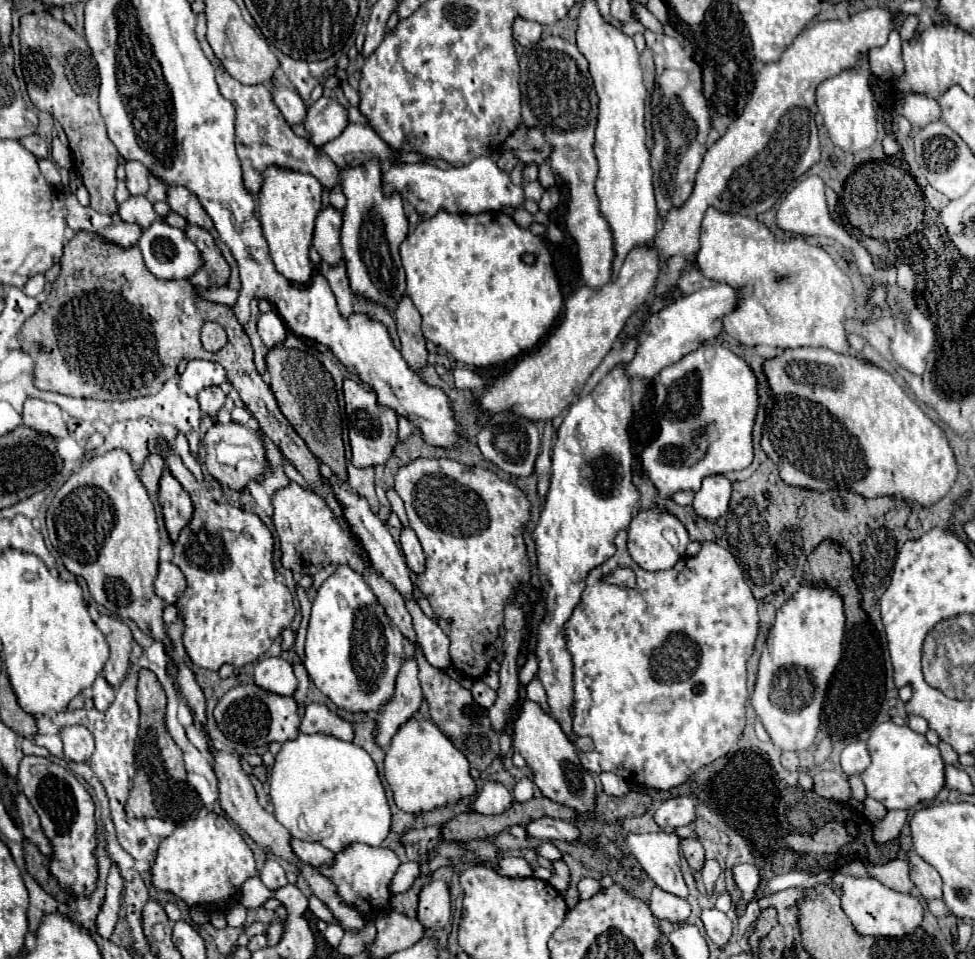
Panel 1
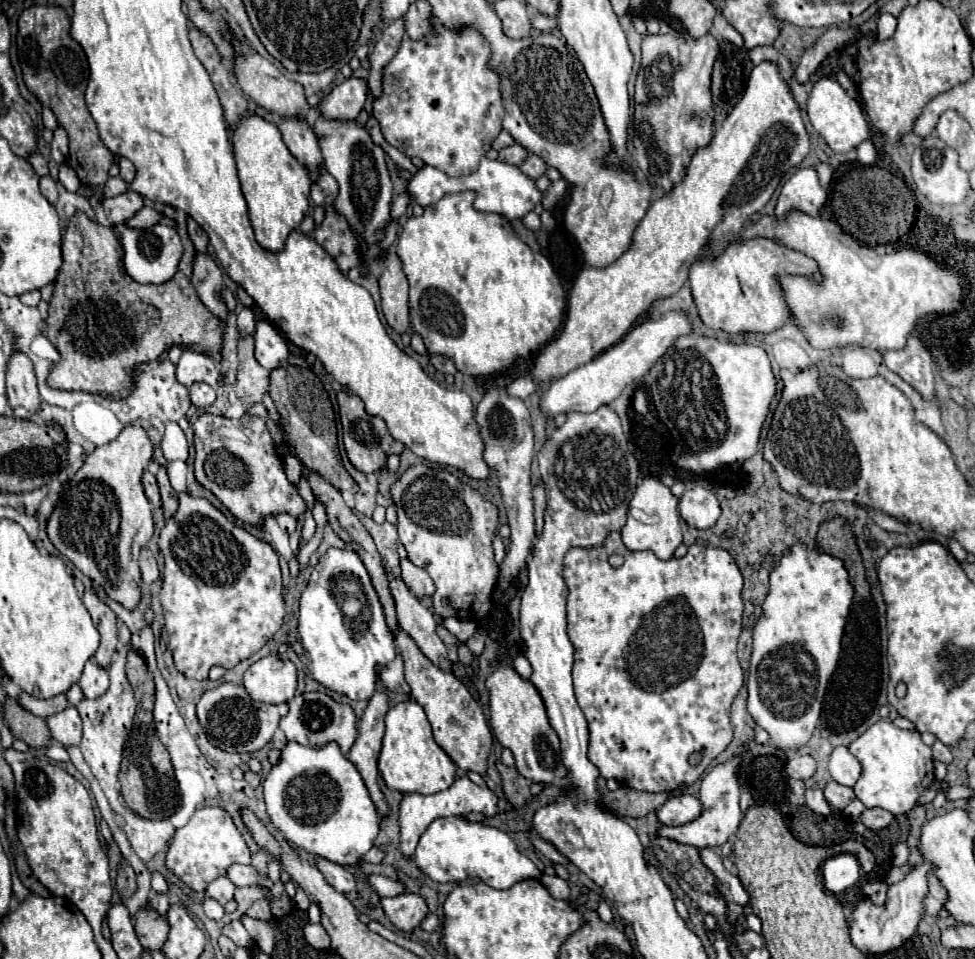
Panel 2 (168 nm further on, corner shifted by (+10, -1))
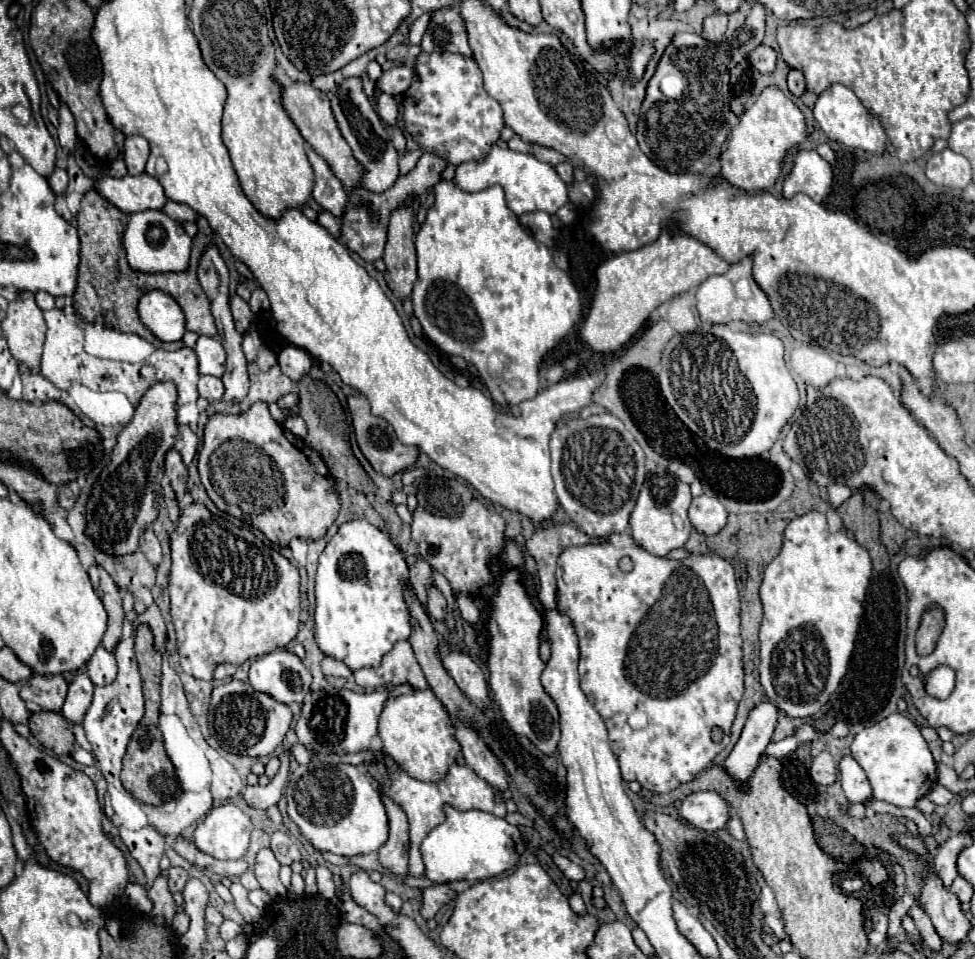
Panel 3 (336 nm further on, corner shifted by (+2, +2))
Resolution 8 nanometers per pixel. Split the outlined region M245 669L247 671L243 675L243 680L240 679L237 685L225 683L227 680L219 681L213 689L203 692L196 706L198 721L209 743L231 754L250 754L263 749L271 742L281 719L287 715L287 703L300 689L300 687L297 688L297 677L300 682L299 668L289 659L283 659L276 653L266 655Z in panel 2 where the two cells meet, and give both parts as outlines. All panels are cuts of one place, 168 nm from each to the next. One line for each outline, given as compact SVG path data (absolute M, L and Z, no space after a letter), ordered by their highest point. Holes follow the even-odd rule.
M276 653L266 655L245 669L247 671L240 682L254 701L268 704L288 703L300 689L297 688L297 677L300 682L299 668L289 659L283 659Z
M219 681L213 689L204 691L197 703L196 715L205 736L211 745L231 754L250 754L263 749L267 743L271 742L276 729L279 728L281 719L287 715L287 703L268 704L254 701L241 682L237 682L235 685L235 683L225 683L226 681Z

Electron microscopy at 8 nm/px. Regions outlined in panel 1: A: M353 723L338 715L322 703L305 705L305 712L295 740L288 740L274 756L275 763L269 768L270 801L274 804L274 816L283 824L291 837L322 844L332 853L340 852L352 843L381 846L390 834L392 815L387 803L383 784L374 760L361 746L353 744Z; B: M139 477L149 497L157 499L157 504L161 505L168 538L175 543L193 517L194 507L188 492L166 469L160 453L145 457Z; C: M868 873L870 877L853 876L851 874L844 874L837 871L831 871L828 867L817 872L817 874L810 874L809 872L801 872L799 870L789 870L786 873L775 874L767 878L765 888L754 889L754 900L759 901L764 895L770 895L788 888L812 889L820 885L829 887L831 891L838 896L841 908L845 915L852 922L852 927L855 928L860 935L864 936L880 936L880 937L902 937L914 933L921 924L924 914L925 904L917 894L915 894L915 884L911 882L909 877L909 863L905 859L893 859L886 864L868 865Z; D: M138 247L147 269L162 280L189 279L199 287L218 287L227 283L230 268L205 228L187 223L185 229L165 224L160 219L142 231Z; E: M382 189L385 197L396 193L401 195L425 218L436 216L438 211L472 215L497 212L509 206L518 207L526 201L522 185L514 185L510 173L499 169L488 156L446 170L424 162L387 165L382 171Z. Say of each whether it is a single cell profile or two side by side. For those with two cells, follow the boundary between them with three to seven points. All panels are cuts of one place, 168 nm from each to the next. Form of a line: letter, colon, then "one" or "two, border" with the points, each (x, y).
A: two, border (299, 731), (305, 733), (325, 733), (338, 739), (351, 741)
B: two, border (165, 469), (161, 472), (158, 481), (157, 498)
C: two, border (870, 877), (896, 891), (914, 894)
D: two, border (184, 229), (184, 233), (197, 246), (203, 262), (188, 278)
E: one

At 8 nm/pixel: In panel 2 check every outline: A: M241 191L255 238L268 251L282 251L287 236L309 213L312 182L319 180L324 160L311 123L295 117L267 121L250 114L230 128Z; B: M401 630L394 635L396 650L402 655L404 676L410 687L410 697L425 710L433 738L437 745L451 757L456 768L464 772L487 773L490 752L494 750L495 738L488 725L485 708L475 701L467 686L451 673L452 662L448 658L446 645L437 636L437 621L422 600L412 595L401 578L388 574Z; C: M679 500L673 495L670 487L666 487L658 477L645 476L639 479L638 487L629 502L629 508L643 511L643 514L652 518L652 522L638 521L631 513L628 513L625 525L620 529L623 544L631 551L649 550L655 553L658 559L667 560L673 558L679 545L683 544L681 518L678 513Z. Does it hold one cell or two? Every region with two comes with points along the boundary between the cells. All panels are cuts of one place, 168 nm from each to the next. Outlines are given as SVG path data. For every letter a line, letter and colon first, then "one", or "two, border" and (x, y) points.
A: two, border (277, 121), (276, 123), (284, 144), (305, 169), (312, 181)
B: two, border (401, 630), (436, 666), (450, 672)
C: one

